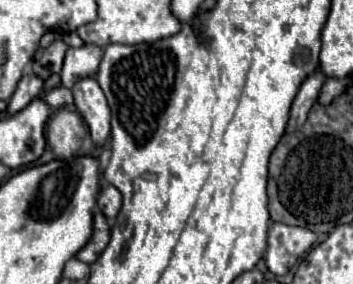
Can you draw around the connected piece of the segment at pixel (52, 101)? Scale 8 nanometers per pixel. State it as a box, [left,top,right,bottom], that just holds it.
[42,87,74,111]

